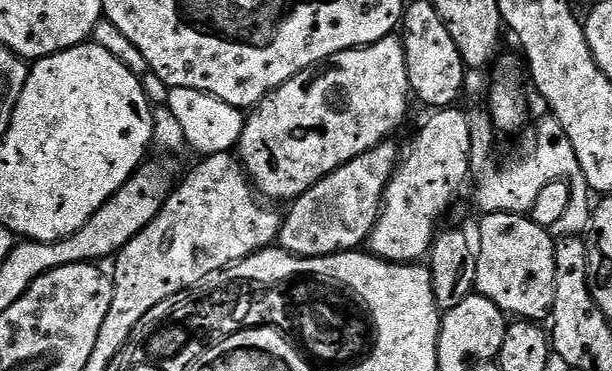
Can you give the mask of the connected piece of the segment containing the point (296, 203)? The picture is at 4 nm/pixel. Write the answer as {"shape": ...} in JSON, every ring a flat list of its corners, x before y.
{"shape":[[387,141,333,171,289,204,290,213,285,214,277,242,285,251,302,259,361,248,378,223,382,200,386,198,386,186,399,162,400,147,398,151,394,141]]}

